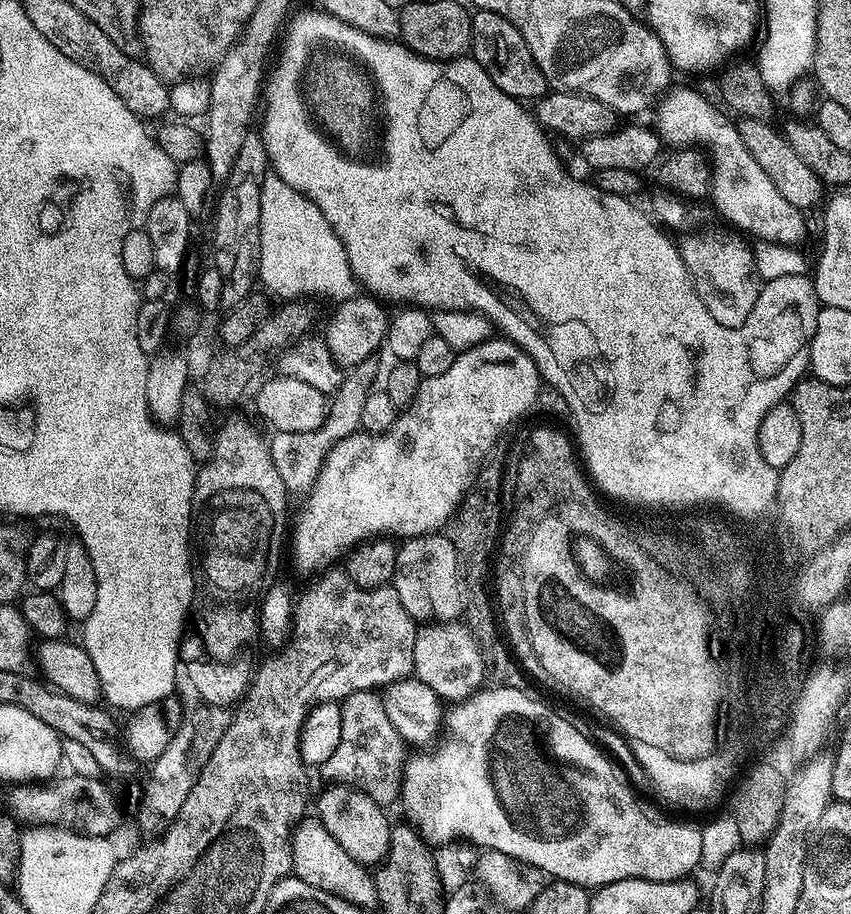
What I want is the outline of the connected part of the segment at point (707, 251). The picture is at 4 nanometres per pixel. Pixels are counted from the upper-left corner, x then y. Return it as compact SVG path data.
M724 228L692 232L684 241L679 241L678 247L692 285L698 290L698 298L702 298L706 310L710 310L722 326L740 328L742 322L750 318L750 310L754 310L762 284L756 274L753 245L748 245L749 241L739 231Z

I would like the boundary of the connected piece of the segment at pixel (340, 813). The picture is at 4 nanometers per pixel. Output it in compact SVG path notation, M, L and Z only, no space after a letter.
M328 786L321 794L320 801L316 804L315 815L324 825L326 830L334 836L339 843L358 863L365 866L376 866L388 855L392 824L385 809L374 798L357 788L347 786Z

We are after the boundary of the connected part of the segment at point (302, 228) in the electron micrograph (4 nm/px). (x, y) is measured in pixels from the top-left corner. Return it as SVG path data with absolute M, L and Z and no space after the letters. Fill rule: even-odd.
M275 174L265 177L260 193L259 283L284 302L300 302L303 296L313 296L316 300L333 300L337 306L357 295L356 277L350 270L344 244L326 222L326 214Z

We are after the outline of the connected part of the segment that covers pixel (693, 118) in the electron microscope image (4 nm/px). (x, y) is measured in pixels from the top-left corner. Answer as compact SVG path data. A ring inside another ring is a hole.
M669 87L654 108L654 128L661 141L665 145L676 144L672 146L680 150L702 150L710 165L710 201L733 229L749 237L757 236L755 239L765 244L800 246L804 240L805 213L790 206L790 202L782 198L778 186L770 182L770 174L754 162L750 150L742 146L733 117L719 107L716 109L702 93L676 87Z

